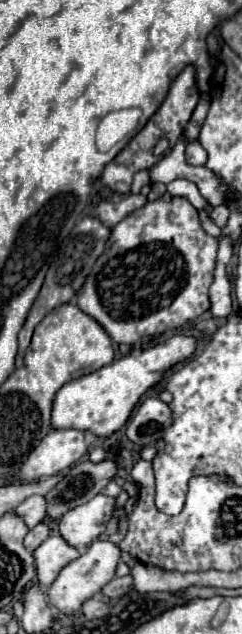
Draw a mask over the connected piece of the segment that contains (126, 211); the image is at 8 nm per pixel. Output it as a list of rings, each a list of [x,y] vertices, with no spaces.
[[[141,193],[139,195],[127,195],[125,199],[121,199],[119,203],[111,203],[111,201],[101,201],[99,207],[97,207],[97,215],[99,219],[113,227],[117,225],[119,221],[123,221],[125,217],[129,217],[133,211],[137,211],[139,207],[143,207],[147,203],[147,197],[143,197]]]

